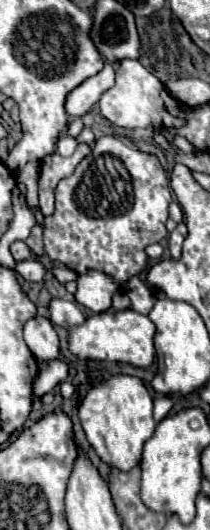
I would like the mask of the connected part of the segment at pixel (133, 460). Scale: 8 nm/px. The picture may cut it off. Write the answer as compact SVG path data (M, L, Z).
M105 372L97 384L89 386L83 402L79 404L79 420L89 444L105 464L113 464L119 470L131 470L141 462L143 444L155 432L153 398L141 378Z

